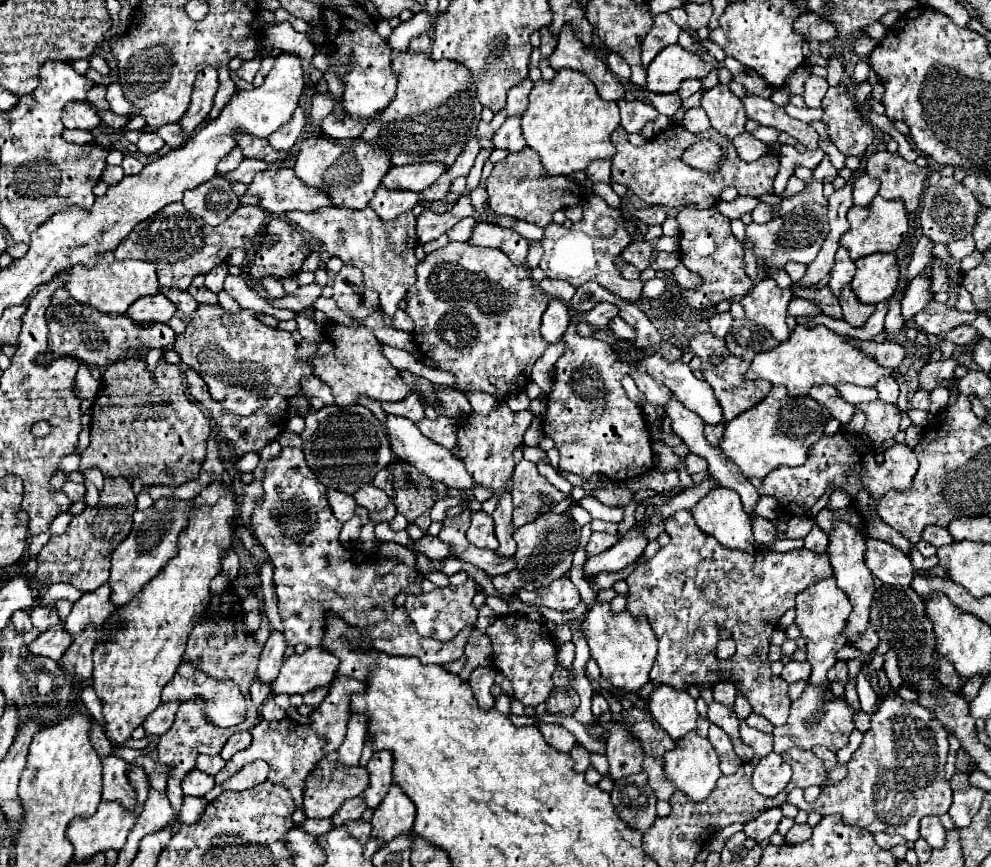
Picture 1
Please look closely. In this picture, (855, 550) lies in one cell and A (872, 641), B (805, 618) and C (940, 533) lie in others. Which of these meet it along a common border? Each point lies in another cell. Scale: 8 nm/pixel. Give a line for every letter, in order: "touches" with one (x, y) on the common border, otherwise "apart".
A: touches (860, 635)
B: touches (849, 611)
C: apart

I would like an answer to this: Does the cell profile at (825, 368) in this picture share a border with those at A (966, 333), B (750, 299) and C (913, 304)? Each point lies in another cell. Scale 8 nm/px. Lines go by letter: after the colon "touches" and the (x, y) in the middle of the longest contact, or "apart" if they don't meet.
A: apart
B: touches (787, 339)
C: apart

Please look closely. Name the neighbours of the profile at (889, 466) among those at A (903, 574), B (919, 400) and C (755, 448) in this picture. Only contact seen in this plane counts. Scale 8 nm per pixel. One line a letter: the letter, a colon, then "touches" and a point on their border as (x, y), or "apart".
A: touches (888, 543)
B: apart
C: touches (801, 463)

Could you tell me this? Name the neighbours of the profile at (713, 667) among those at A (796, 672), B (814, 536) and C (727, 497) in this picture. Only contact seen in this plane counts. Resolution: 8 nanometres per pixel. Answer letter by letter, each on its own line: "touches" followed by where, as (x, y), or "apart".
A: touches (784, 680)
B: touches (814, 551)
C: touches (716, 538)

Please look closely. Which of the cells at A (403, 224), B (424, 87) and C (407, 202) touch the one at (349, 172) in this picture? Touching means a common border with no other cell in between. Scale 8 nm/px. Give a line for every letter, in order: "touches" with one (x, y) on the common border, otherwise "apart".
A: touches (348, 207)
B: touches (377, 148)
C: touches (374, 195)

